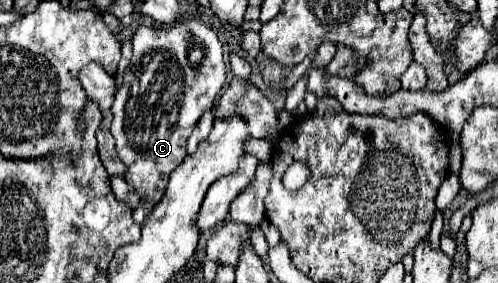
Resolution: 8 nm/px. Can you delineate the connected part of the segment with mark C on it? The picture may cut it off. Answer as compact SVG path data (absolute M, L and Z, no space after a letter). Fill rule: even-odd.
M195 19L169 27L141 25L131 43L133 57L111 107L111 133L117 153L127 165L123 177L129 187L143 199L159 203L171 171L185 159L187 137L201 115L213 107L217 93L225 85L225 61L219 37Z

